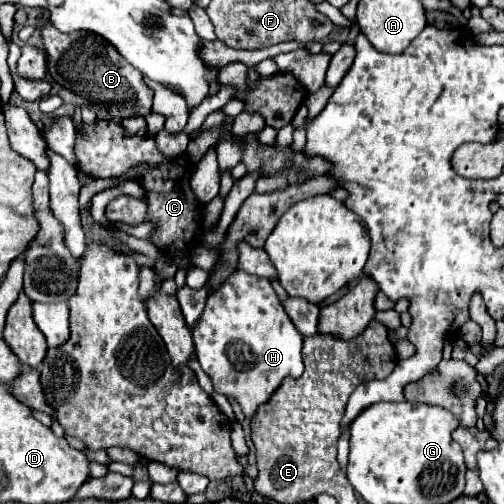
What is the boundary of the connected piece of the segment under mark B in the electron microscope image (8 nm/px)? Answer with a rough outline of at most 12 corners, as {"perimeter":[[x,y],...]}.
{"perimeter":[[88,31],[40,33],[52,79],[122,123],[154,91],[112,43]]}

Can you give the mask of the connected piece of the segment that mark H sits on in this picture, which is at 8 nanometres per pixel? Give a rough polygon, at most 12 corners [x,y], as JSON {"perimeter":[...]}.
{"perimeter":[[244,271],[192,327],[214,389],[246,417],[304,371],[270,281]]}

